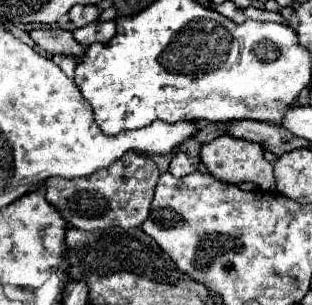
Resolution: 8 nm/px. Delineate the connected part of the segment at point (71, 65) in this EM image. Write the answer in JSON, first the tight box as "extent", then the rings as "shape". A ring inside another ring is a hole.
{"extent":[51,54,77,78],"shape":[[[55,54],[55,56],[51,56],[51,60],[69,76],[69,78],[73,78],[73,70],[75,70],[75,66],[77,66],[77,62],[75,62],[75,58],[73,56],[63,56],[63,54]]]}

